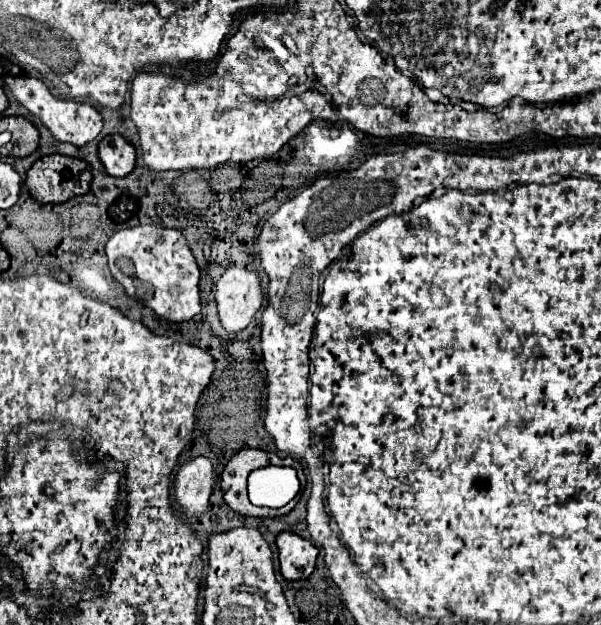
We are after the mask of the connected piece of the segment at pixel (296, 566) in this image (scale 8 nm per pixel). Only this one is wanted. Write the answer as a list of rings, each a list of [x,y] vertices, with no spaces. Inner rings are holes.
[[[285,531],[285,533],[277,535],[277,549],[279,549],[281,575],[285,579],[297,581],[297,579],[305,579],[313,573],[319,551],[307,539]]]

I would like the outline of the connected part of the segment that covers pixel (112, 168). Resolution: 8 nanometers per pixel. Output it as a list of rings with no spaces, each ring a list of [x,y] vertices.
[[[107,135],[99,141],[99,159],[113,177],[125,177],[135,167],[135,149],[121,135]]]

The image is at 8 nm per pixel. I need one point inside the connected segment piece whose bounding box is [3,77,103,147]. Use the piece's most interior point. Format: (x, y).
(77, 123)

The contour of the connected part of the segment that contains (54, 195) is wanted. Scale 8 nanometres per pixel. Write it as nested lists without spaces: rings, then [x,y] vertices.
[[[65,155],[41,157],[25,175],[25,187],[39,203],[65,203],[75,195],[87,193],[89,185],[89,165],[83,159]]]

